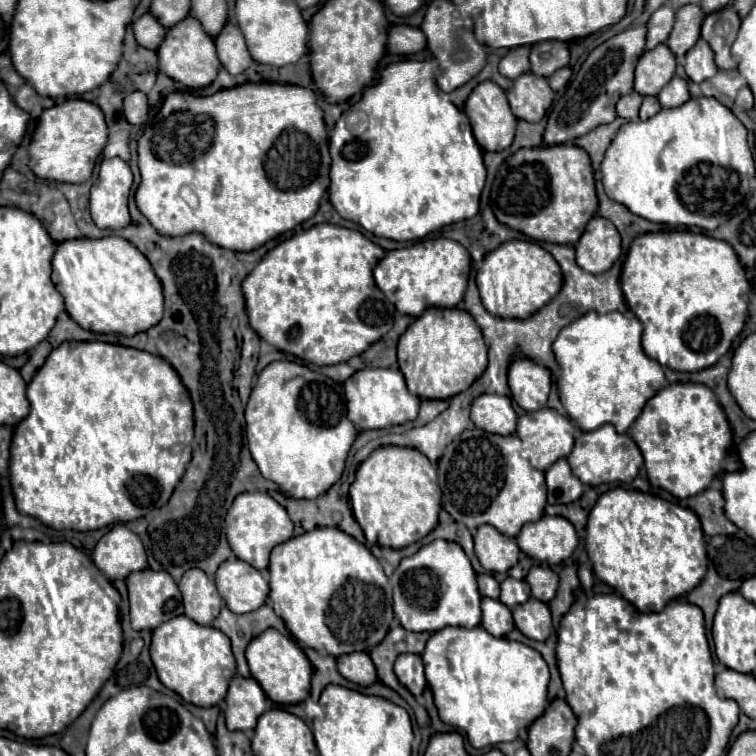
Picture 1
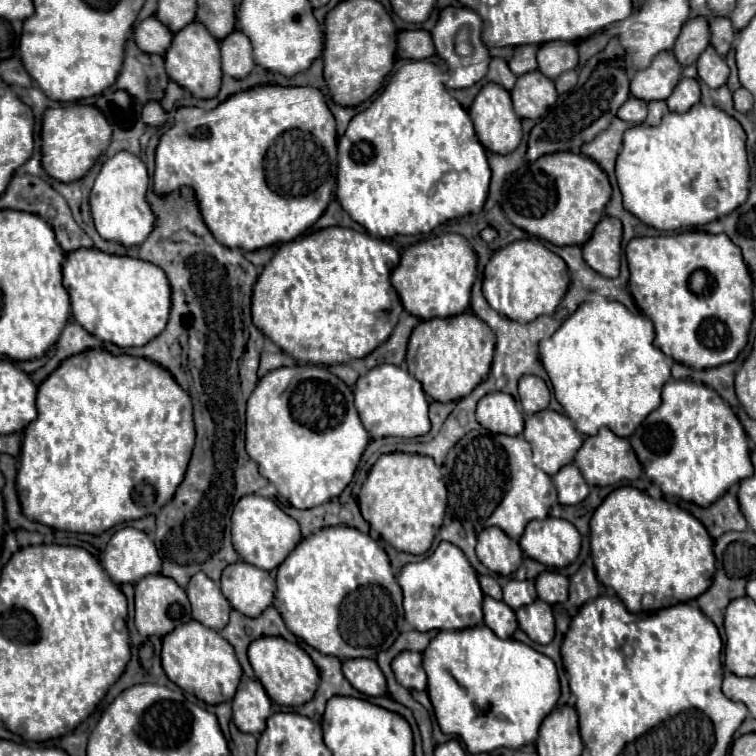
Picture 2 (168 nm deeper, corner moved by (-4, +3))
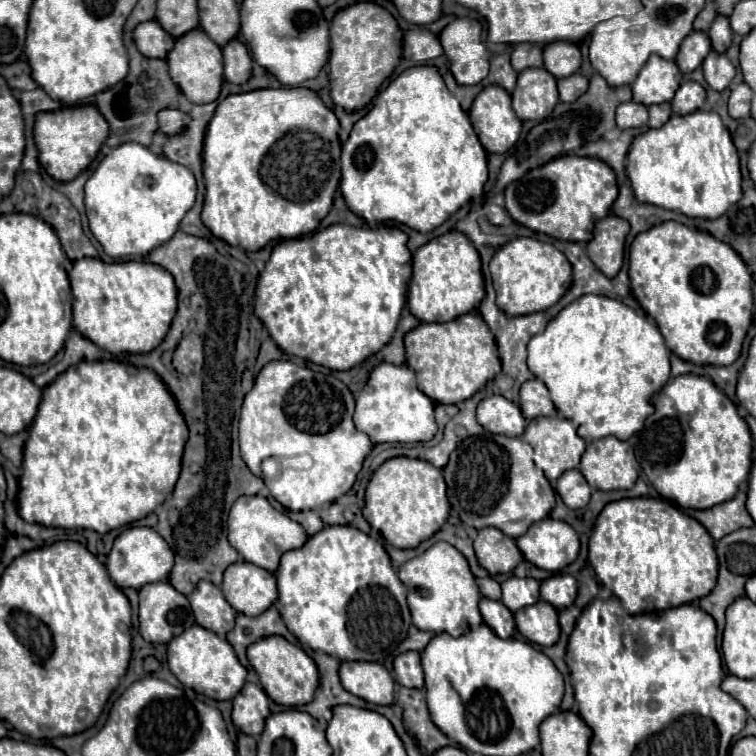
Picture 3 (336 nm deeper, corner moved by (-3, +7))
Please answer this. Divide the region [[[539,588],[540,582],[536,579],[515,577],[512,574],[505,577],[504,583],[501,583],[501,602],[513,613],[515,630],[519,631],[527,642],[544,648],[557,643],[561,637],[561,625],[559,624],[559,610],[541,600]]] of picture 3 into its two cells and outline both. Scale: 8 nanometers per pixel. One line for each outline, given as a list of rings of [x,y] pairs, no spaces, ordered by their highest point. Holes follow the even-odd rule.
[[[505,577],[501,583],[501,602],[510,609],[511,613],[516,613],[519,609],[535,605],[540,598],[540,582],[531,577]]]
[[[538,600],[535,605],[519,609],[513,615],[515,630],[535,646],[550,647],[561,637],[559,610],[546,601]]]

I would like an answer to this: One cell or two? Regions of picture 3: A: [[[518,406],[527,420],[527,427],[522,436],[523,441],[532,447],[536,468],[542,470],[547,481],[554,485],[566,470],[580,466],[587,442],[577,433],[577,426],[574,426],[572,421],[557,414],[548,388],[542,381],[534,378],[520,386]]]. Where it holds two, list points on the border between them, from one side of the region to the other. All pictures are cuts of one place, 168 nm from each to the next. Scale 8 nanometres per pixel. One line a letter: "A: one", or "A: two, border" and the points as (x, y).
A: two, border (557, 415), (538, 416), (527, 420)

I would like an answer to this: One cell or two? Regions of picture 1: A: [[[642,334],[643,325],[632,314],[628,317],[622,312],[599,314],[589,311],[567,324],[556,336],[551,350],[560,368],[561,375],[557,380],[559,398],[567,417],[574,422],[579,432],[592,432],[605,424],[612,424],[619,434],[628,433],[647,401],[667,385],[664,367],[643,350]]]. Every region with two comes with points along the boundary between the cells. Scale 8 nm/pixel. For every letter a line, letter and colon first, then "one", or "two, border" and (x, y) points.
A: one

